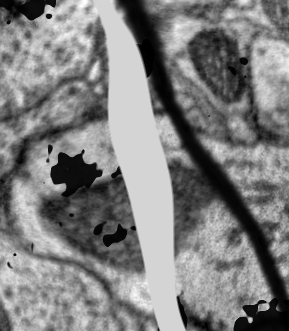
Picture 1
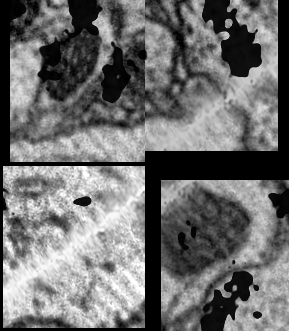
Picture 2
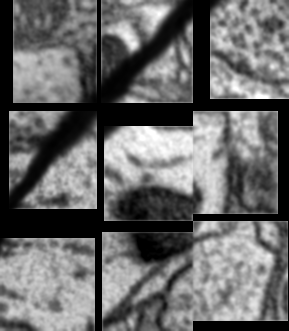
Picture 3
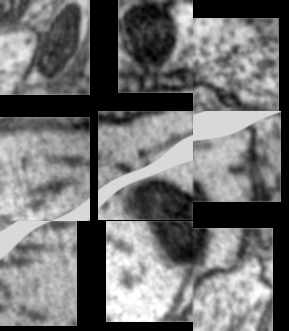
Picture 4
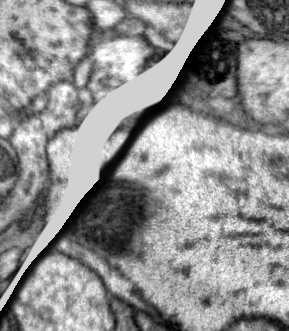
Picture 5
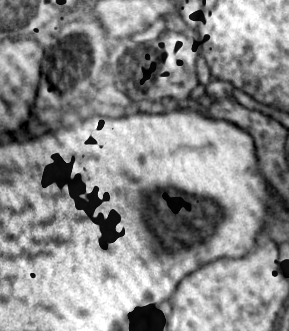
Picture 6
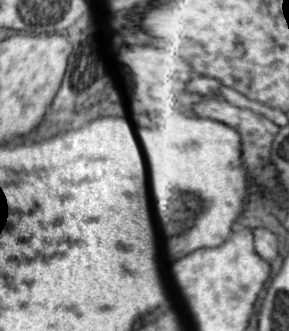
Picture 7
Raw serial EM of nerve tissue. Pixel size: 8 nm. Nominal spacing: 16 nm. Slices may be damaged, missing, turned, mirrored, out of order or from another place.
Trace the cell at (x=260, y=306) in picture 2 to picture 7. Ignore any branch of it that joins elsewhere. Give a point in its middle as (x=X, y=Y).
(x=200, y=298)

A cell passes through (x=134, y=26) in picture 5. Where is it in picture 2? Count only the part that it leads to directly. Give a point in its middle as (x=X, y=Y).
(x=153, y=10)

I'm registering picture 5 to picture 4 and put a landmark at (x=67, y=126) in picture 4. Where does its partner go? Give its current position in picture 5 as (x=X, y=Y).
(x=194, y=111)

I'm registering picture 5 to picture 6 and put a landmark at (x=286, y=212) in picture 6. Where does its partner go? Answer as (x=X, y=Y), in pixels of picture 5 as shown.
(x=21, y=221)

